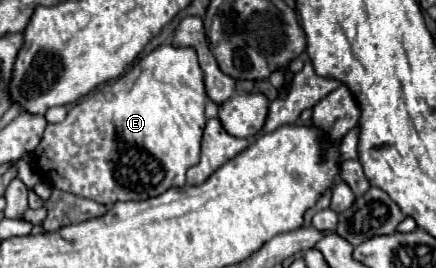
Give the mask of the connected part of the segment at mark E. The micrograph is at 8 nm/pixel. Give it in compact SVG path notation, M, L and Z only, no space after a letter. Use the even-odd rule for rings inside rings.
M171 44L157 46L115 82L101 86L81 102L73 104L63 122L47 124L43 140L35 150L37 166L49 176L55 188L91 198L105 206L119 200L159 196L173 186L183 186L187 168L199 162L201 134L207 122L205 102L203 70L199 68L195 48L175 48Z

